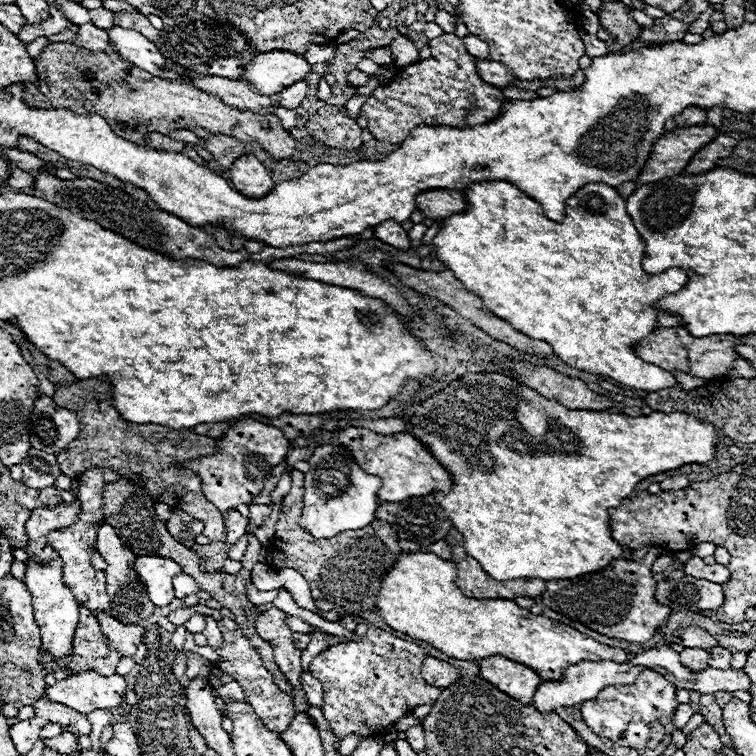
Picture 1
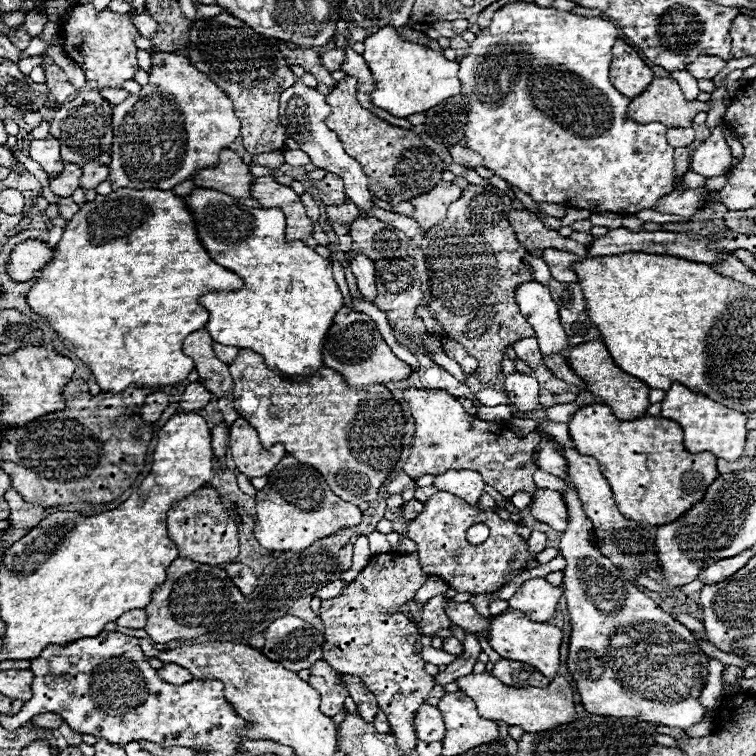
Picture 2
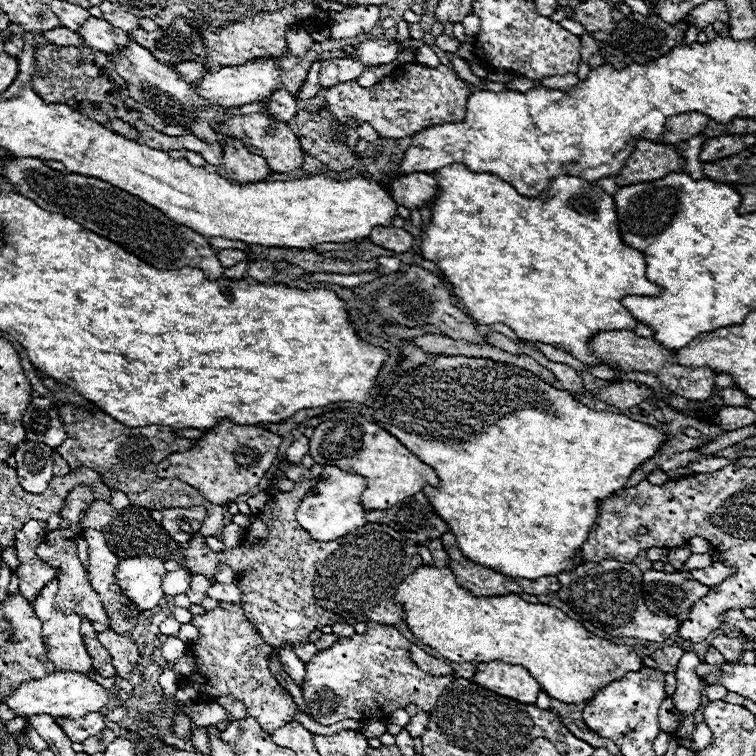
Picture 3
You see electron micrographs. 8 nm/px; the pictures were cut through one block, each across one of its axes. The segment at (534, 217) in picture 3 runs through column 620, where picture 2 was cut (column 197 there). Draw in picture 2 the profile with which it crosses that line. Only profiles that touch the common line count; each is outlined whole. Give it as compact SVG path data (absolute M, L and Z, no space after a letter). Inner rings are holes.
M118 188L118 190L110 192L108 196L96 196L92 202L86 202L74 214L74 218L68 222L68 226L62 234L62 240L54 248L54 258L42 268L40 280L26 294L26 302L32 308L32 312L36 312L38 316L42 316L50 322L50 326L54 328L58 338L64 342L64 346L68 350L72 350L80 360L84 360L84 364L92 370L96 384L102 388L102 392L122 392L130 386L162 388L162 386L170 386L170 384L178 384L178 382L186 380L188 374L194 370L194 362L188 356L184 356L182 342L188 334L192 334L198 328L204 328L208 322L208 312L202 306L198 306L198 298L206 292L238 290L242 286L244 284L240 282L240 278L234 272L216 264L208 256L208 252L202 248L202 244L196 236L196 230L194 230L192 214L188 212L188 208L180 196L174 196L172 192L166 192L166 190L154 190L154 188L146 188L146 190Z

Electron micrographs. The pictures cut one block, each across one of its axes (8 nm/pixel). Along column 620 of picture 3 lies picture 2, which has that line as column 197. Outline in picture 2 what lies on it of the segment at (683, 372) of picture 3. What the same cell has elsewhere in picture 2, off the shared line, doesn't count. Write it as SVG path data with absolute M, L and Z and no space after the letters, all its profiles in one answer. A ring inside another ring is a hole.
M200 328L192 332L184 344L184 354L194 360L194 366L200 374L200 382L218 398L232 392L232 376L228 372L228 364L220 362L212 350L212 338L208 330Z

